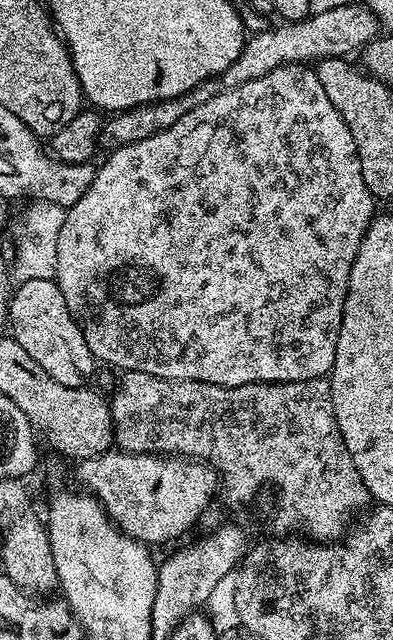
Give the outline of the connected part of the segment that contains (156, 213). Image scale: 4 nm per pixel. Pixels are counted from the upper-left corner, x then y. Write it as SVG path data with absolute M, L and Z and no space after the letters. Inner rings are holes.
M287 65L272 69L272 73L264 73L264 77L256 77L256 81L244 81L244 85L236 85L236 89L222 91L212 101L204 101L200 109L192 109L176 125L156 133L152 137L144 137L135 143L124 143L113 148L115 151L103 161L95 170L92 185L71 207L66 208L66 220L60 225L60 237L56 241L56 282L62 291L64 301L72 313L72 317L82 328L82 336L93 353L95 360L104 359L116 367L122 367L123 372L143 371L149 375L155 375L161 379L191 379L201 383L211 383L221 387L235 387L236 385L248 385L249 383L295 383L301 379L321 379L333 368L334 354L338 344L338 334L342 324L342 310L346 304L346 290L350 284L352 265L358 256L358 250L362 247L362 238L366 236L372 220L375 218L376 200L368 193L368 185L364 185L364 173L360 173L360 161L356 153L356 145L352 141L352 133L340 117L336 105L328 101L328 93L324 93L324 85L320 85L317 70L306 65Z

